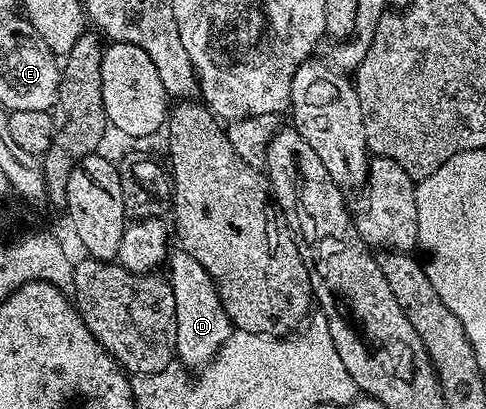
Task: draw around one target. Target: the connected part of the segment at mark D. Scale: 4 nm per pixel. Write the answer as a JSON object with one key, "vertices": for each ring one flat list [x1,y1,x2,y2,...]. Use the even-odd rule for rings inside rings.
{"vertices":[[180,249,174,250,171,267,173,275,168,281,173,286,175,297,175,317,177,318,177,353,176,358,182,364,208,360,224,347,231,334,231,324,223,309,223,301,217,293,217,282,191,257,191,253]]}

